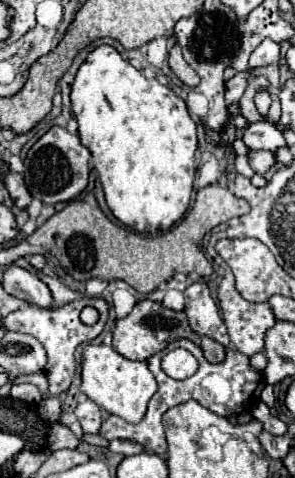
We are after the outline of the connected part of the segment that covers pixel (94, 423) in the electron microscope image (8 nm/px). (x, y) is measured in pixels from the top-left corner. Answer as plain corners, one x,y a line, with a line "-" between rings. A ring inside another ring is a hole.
91,399
81,401
77,405
75,415
77,415
77,419
79,419
81,427
83,427
83,433
99,433
103,415
101,415
101,409

